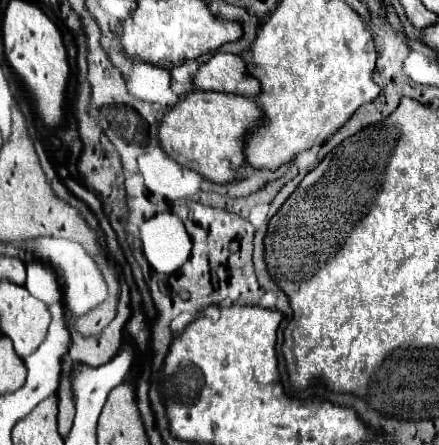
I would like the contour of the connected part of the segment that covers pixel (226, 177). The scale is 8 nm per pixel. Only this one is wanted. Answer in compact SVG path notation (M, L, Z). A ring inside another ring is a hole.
M190 91L168 109L160 121L160 147L176 163L200 173L212 183L228 183L244 165L244 133L248 133L262 113L254 99L214 91Z

